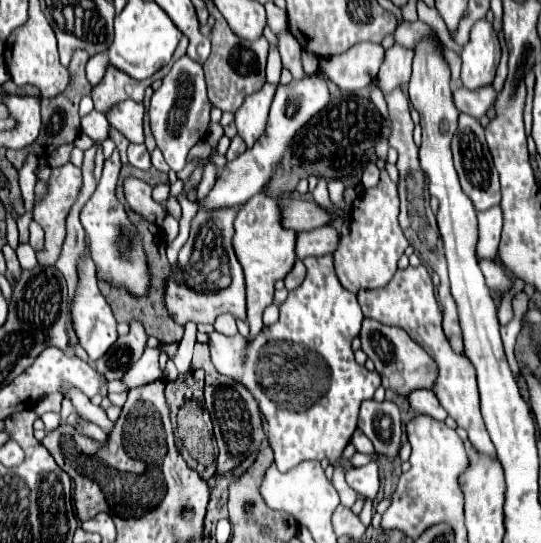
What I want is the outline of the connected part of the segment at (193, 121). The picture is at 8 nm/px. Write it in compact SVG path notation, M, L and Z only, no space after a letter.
M180 57L170 73L162 79L162 87L154 91L150 103L150 129L156 141L156 147L164 153L166 163L172 171L182 171L186 165L188 151L206 135L210 123L210 101L206 95L206 81L202 65L192 61L190 57Z

